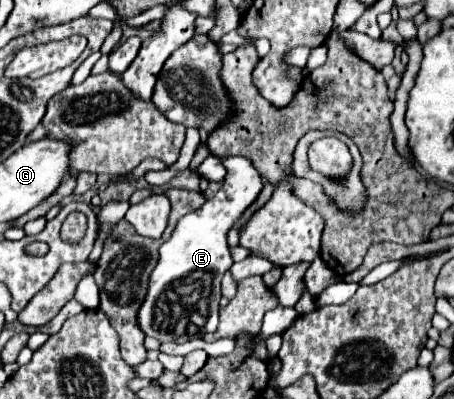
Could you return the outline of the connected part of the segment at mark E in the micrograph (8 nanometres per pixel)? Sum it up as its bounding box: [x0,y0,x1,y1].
[138,156,262,342]

